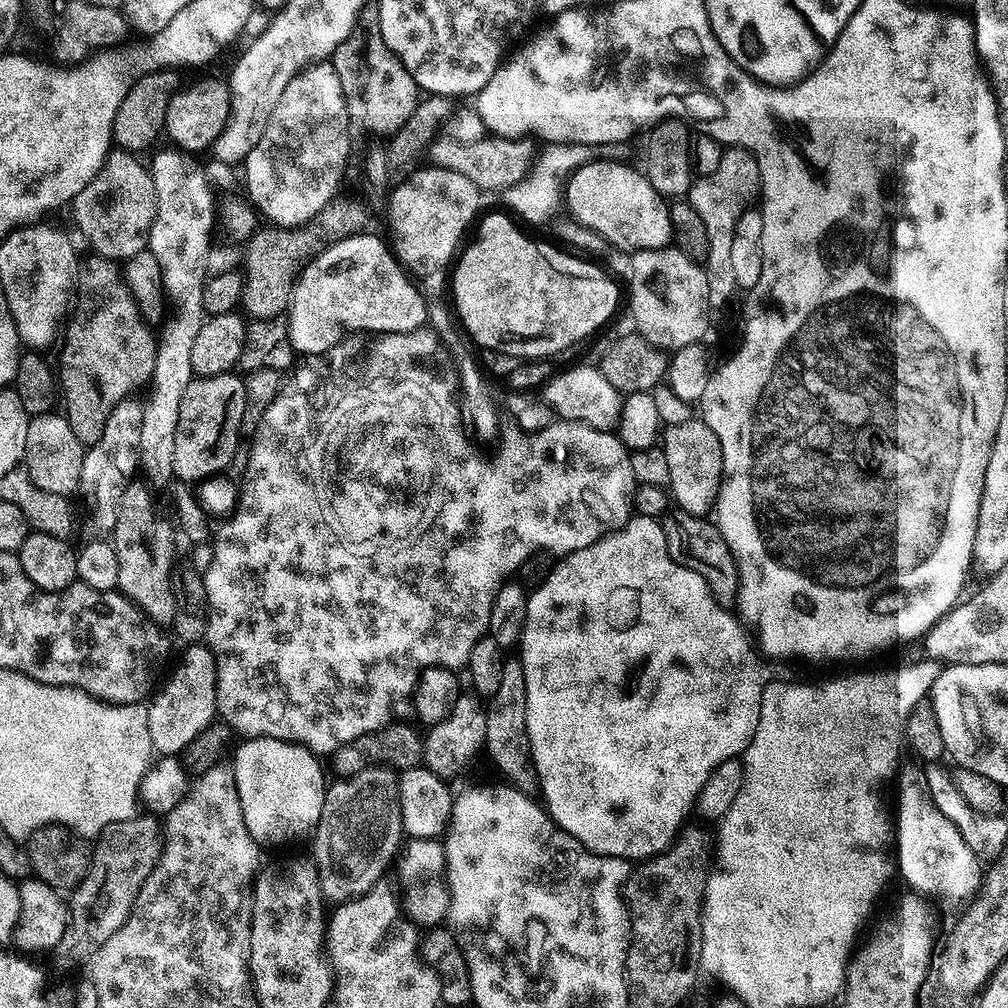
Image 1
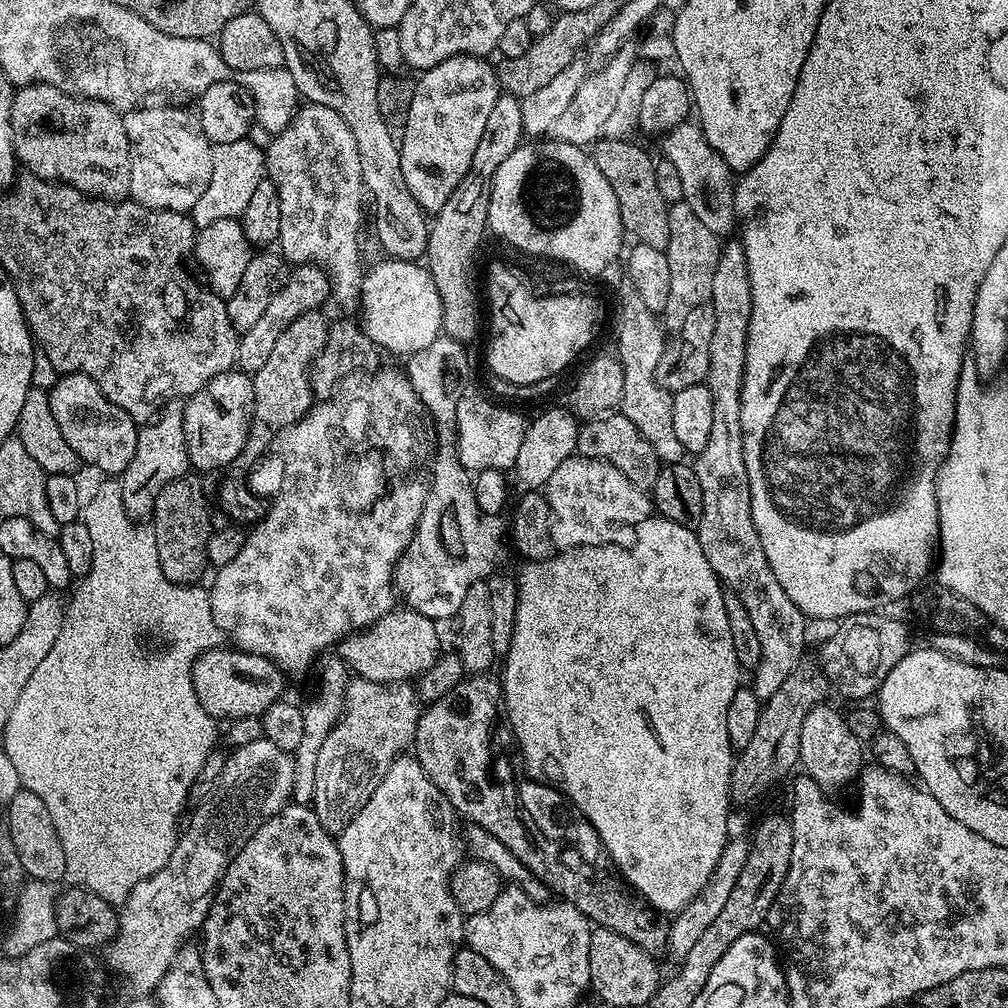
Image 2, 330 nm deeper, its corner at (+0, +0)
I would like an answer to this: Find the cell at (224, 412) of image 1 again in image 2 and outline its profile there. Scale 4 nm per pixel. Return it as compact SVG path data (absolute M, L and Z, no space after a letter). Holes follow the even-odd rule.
M233 370L223 372L214 377L210 382L206 382L206 386L202 390L198 390L193 396L187 397L186 403L183 405L184 410L184 429L186 430L186 450L188 451L188 462L193 469L197 468L197 473L203 474L208 471L224 470L229 467L229 464L234 462L242 452L242 448L246 445L247 434L250 430L252 422L252 411L254 410L254 386L252 385L252 376L249 373Z

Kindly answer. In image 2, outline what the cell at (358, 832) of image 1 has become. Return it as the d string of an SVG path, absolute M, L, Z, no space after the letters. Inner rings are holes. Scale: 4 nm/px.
M359 678L348 680L347 705L340 719L326 734L314 769L312 804L318 822L322 822L326 831L338 834L354 819L360 807L370 798L370 794L374 794L378 782L386 774L388 767L407 749L404 748L407 744L409 747L415 741L416 721L420 719L421 709L416 708L417 693L413 689L411 692L408 688L411 687L379 684Z

